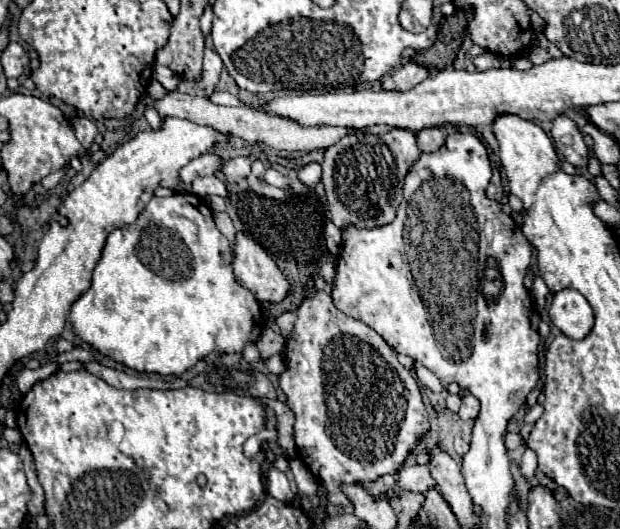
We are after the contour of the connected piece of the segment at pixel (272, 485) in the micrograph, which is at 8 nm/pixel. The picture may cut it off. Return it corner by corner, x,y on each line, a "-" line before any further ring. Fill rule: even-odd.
272,468
266,471
265,476
266,490
271,497
275,497
279,501
285,501
285,503
291,503
293,501
295,495
289,489
289,481
287,481
284,472

